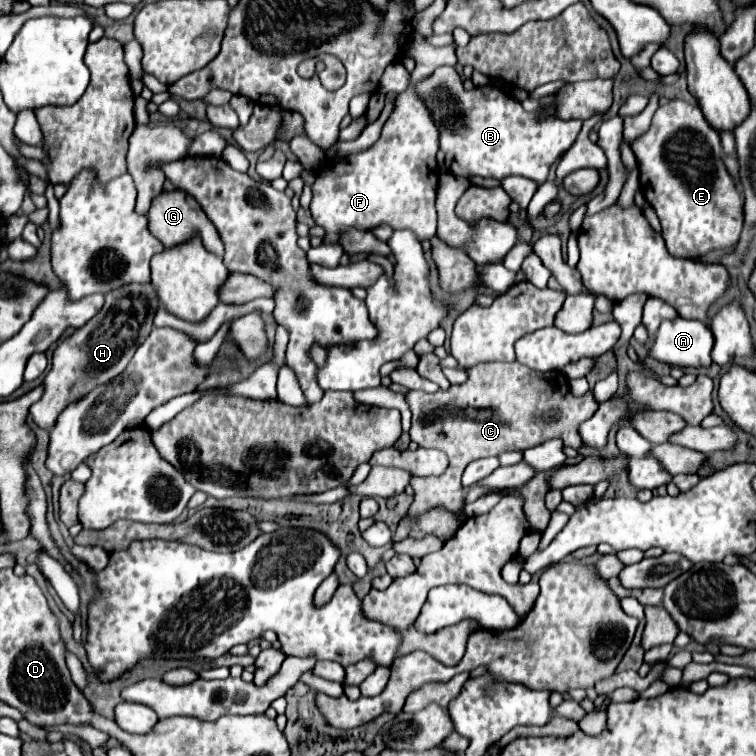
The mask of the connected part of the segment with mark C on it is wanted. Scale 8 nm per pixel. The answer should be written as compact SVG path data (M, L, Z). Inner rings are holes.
M488 362L468 368L468 376L468 382L450 386L448 390L438 390L434 394L406 394L406 402L412 410L410 438L422 448L444 450L450 464L444 476L412 478L410 486L414 490L414 502L394 532L400 534L400 540L410 534L410 518L418 518L438 506L448 508L450 512L462 508L460 476L470 462L484 456L496 456L502 450L532 448L552 438L562 438L564 446L580 450L584 442L578 438L576 424L592 418L598 410L598 402L590 390L578 398L570 394L568 380L566 376L562 378L562 372L542 374L516 362ZM548 408L560 408L564 416L560 416L560 420L552 420L552 424L536 424L536 420L530 418L536 416L536 412L548 412Z

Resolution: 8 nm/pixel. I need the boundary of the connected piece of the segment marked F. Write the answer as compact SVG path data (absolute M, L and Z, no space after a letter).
M402 92L398 106L388 116L382 128L380 140L354 156L342 160L326 160L326 166L312 184L314 196L310 204L312 218L318 226L326 230L326 242L338 242L338 232L344 228L372 230L380 224L390 224L394 230L412 230L420 240L430 240L436 234L436 184L439 182L440 169L437 163L438 136L436 126L428 120L428 108L420 104L420 98L414 92Z

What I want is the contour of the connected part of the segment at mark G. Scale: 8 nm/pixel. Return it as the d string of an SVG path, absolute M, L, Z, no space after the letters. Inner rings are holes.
M170 192L170 194L160 194L156 198L156 204L152 204L150 212L148 212L148 228L150 232L164 244L164 248L174 248L180 246L192 238L200 238L204 248L216 256L224 256L224 244L220 240L220 234L216 232L214 224L208 220L208 216L204 214L204 210L200 208L200 204L196 204L196 200L192 200L192 196L188 196L186 192Z

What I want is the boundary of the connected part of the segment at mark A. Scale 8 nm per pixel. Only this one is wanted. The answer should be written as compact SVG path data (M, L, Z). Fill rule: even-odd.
M676 316L674 320L662 320L662 324L654 334L652 344L648 344L646 350L652 360L658 360L662 364L680 366L680 368L686 368L686 366L708 368L712 364L712 358L710 358L712 344L714 344L712 332L700 320L686 320L682 316Z

